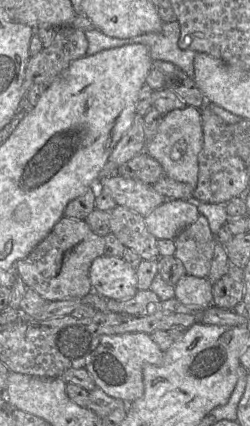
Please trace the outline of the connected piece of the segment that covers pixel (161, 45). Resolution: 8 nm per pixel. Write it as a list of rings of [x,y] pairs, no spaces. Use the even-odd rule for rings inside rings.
[[[174,21],[163,22],[160,32],[146,33],[130,39],[132,39],[132,44],[140,43],[147,46],[153,61],[171,62],[193,78],[194,58],[197,52],[181,49],[178,45],[179,36],[180,25],[177,21]]]

